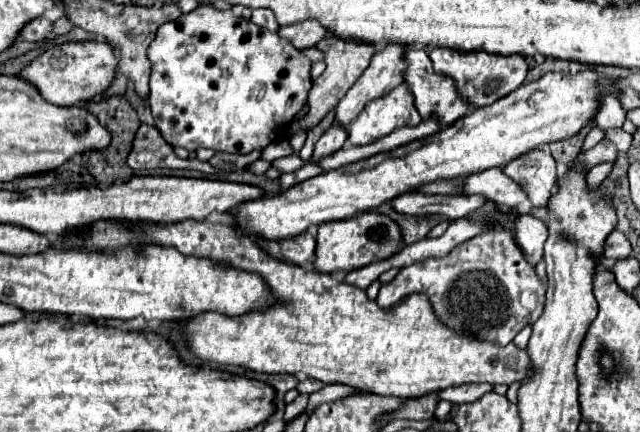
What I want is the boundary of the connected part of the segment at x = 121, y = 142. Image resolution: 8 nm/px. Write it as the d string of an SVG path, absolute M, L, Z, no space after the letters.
M110 96L110 98L102 98L102 100L90 100L90 102L82 102L82 108L92 112L100 124L110 132L110 144L102 150L86 150L82 154L82 166L96 178L96 182L100 186L118 182L118 180L128 180L132 176L130 168L126 168L126 156L130 154L132 142L134 142L134 134L140 126L140 120L136 116L136 110L128 104L128 100L124 96Z

